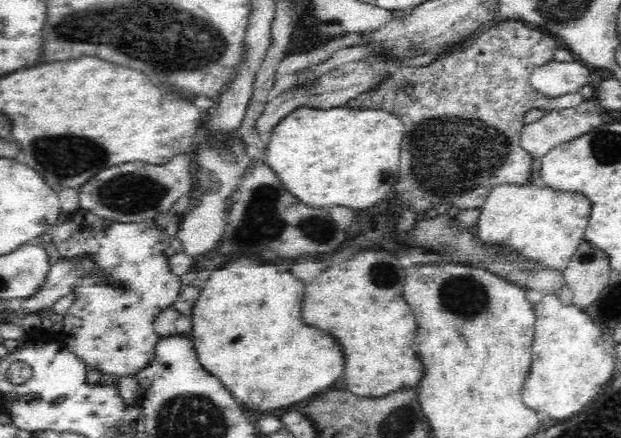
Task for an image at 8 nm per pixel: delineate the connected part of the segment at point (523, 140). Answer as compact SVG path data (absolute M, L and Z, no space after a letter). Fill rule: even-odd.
M594 98L575 108L545 112L541 119L526 125L520 136L520 146L535 159L549 153L567 141L572 141L592 129L591 115L597 114Z

